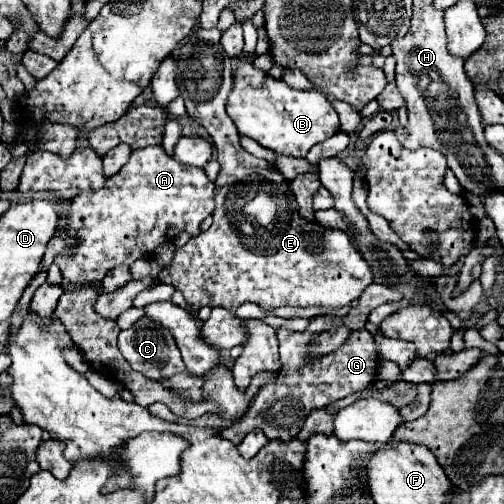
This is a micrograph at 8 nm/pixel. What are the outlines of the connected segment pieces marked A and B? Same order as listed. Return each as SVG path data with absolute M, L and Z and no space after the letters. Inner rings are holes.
M149 145L145 149L135 149L123 165L119 173L107 179L107 183L97 191L83 191L71 201L67 231L71 237L77 237L77 245L73 255L61 253L55 257L63 279L75 285L97 285L103 281L105 273L111 271L115 265L129 265L135 259L147 257L155 251L157 245L165 241L173 241L175 235L187 231L189 235L197 235L201 229L201 221L213 213L213 181L201 167L179 165L173 157L169 157L163 145Z
M241 55L235 71L233 91L227 99L227 115L233 119L237 131L255 139L259 145L277 151L305 157L307 151L333 137L339 131L339 117L331 101L317 89L297 91L283 79L275 79L253 65L253 57Z

